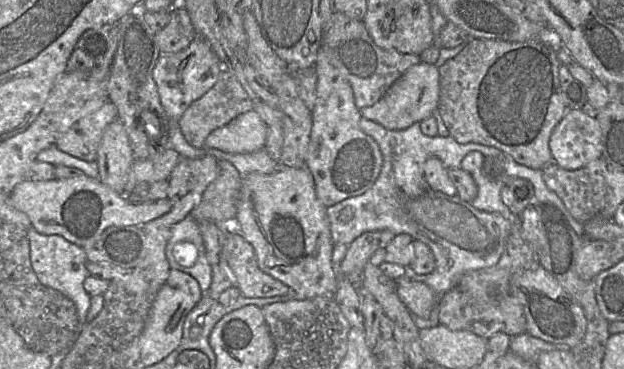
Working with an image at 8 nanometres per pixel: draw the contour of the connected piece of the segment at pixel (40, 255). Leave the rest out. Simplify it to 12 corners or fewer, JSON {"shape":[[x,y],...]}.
{"shape":[[27,231],[39,281],[73,301],[78,333],[90,295],[85,250],[60,235]]}

